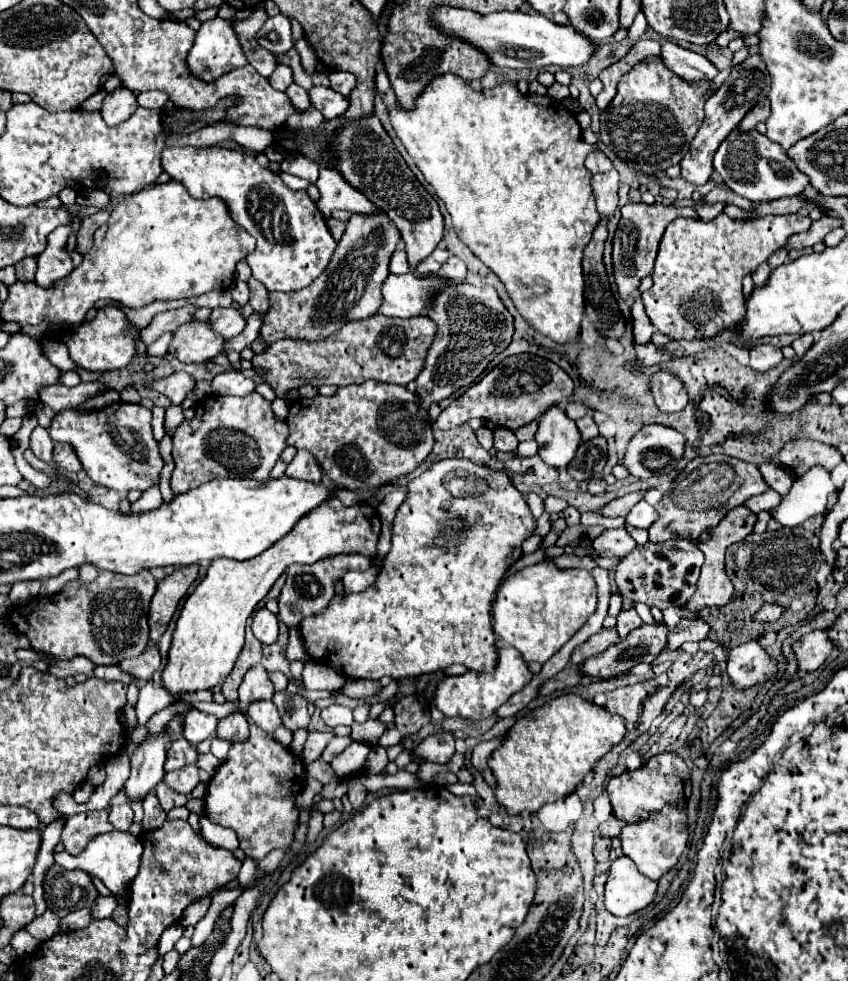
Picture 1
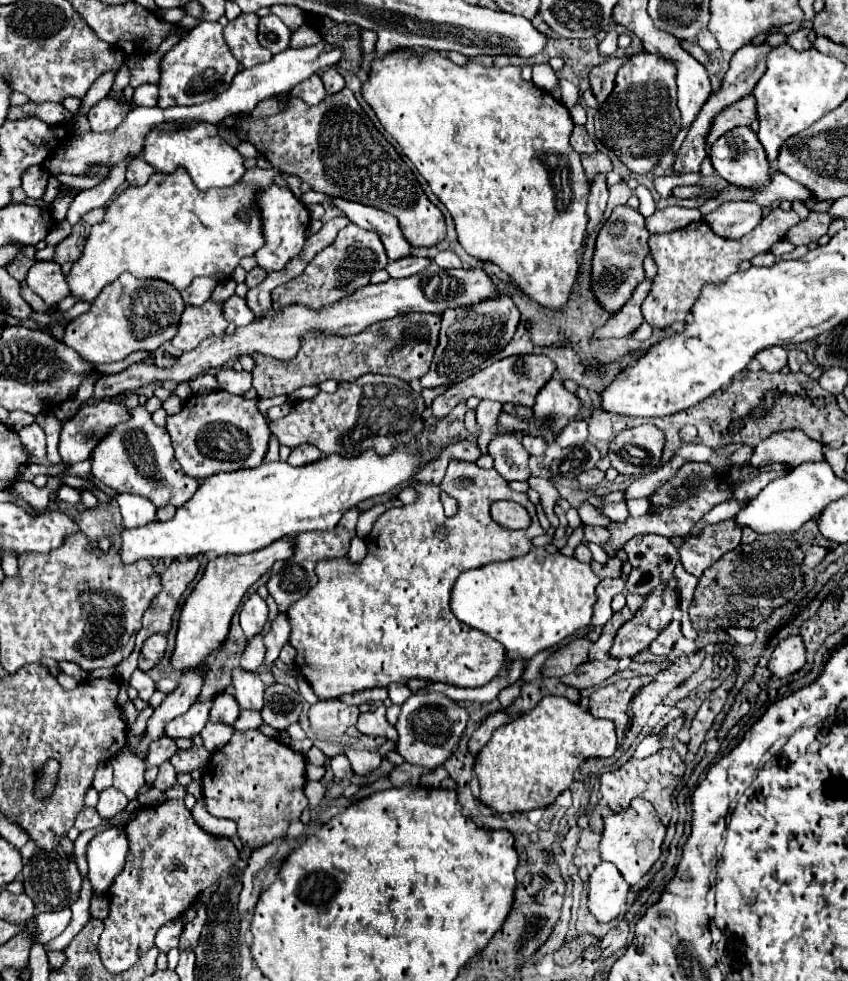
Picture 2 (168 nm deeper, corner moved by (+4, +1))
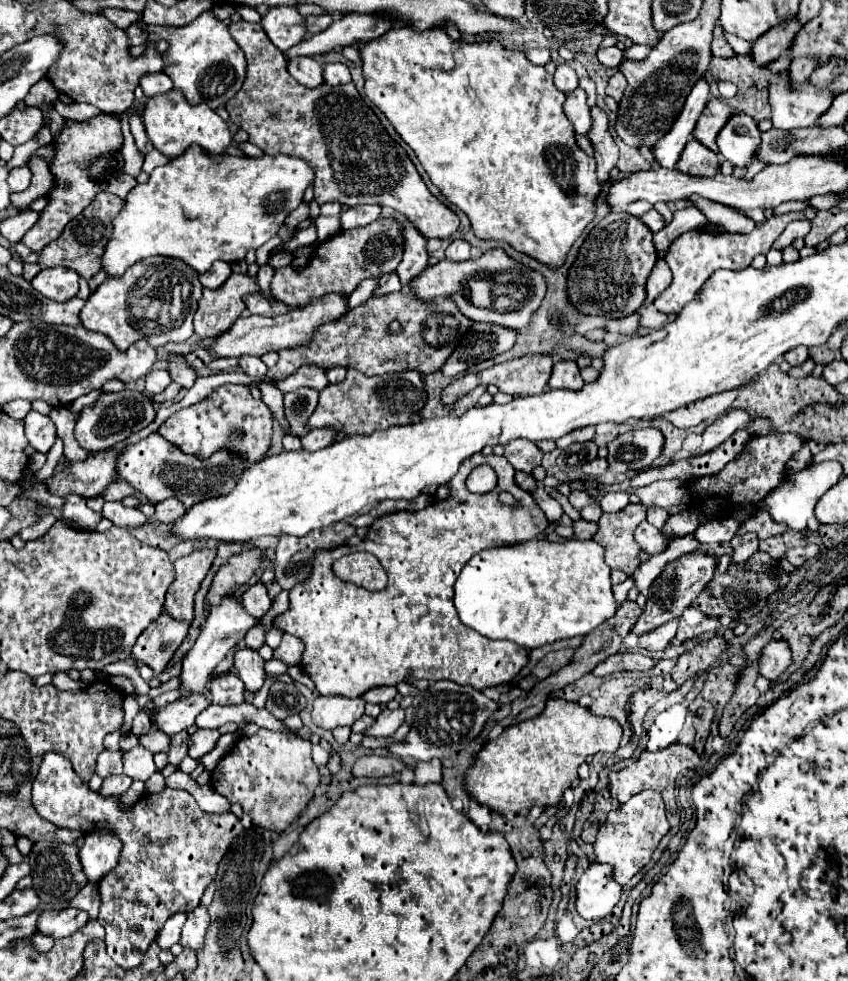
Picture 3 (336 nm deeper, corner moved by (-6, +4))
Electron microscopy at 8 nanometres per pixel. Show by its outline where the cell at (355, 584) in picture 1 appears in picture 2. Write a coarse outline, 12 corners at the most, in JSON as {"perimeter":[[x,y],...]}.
{"perimeter":[[352,538],[348,556],[362,560],[366,544],[362,538]]}

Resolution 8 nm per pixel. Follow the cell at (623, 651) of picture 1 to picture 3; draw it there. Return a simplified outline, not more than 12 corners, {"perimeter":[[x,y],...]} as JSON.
{"perimeter":[[700,551],[668,563],[632,633],[680,617],[716,573]]}

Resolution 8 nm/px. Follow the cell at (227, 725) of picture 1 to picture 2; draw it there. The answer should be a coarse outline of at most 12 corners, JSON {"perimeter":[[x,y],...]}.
{"perimeter":[[230,692],[212,698],[210,720],[234,724],[240,706]]}

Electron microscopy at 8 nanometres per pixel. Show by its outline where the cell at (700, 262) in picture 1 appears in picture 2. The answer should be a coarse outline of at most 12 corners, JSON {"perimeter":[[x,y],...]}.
{"perimeter":[[772,208],[740,240],[704,222],[650,236],[642,304],[652,328],[684,322],[704,282],[726,280],[798,222]]}

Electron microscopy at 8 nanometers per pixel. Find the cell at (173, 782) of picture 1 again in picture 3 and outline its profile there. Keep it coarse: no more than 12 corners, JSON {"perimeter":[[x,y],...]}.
{"perimeter":[[198,729],[190,737],[188,755],[204,757],[216,747],[218,731]]}

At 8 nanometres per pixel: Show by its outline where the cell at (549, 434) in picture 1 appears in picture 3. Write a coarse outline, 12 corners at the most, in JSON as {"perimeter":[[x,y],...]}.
{"perimeter":[[574,361],[554,365],[550,389],[582,389],[584,381]]}

